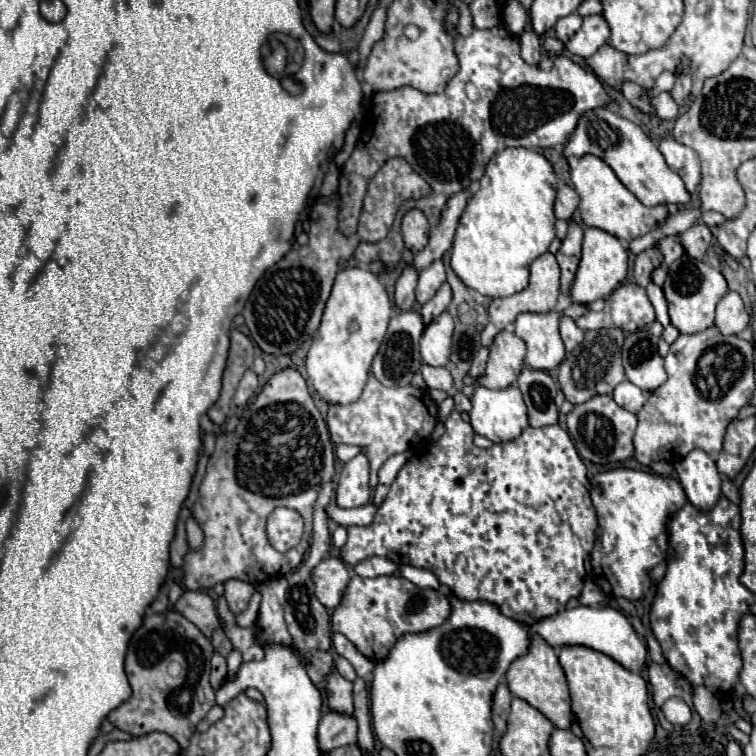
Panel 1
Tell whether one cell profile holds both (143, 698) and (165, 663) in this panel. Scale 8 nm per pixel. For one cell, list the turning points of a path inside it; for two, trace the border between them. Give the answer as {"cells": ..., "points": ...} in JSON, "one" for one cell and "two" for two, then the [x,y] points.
{"cells":"one","points":[[151,679]]}

